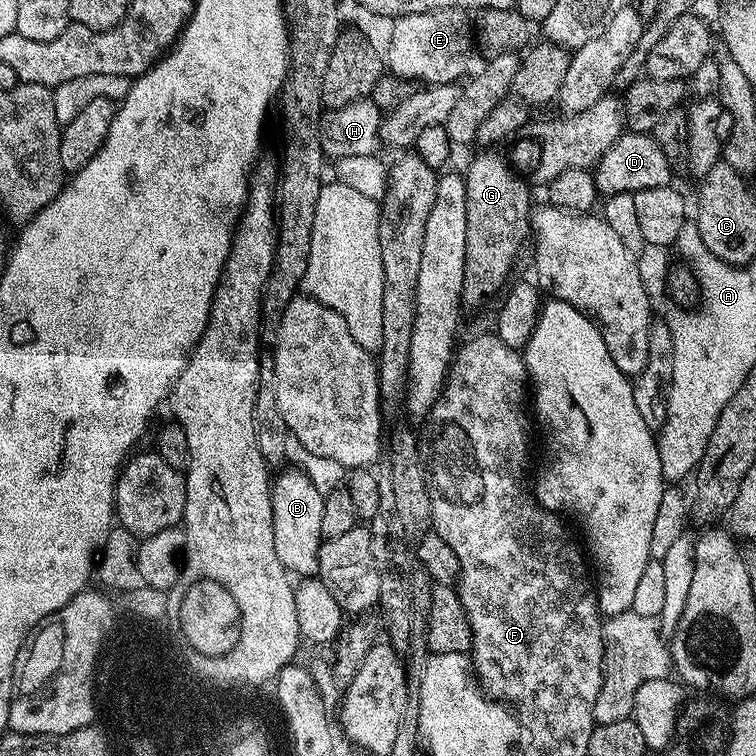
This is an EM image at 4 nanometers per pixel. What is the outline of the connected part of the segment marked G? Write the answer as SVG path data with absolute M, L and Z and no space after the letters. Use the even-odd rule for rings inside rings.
M477 151L477 156L468 164L468 172L463 173L466 182L466 266L462 304L465 309L486 303L504 283L503 288L509 283L508 275L516 264L516 255L524 239L530 236L534 211L532 196L511 163L496 152L499 151Z

